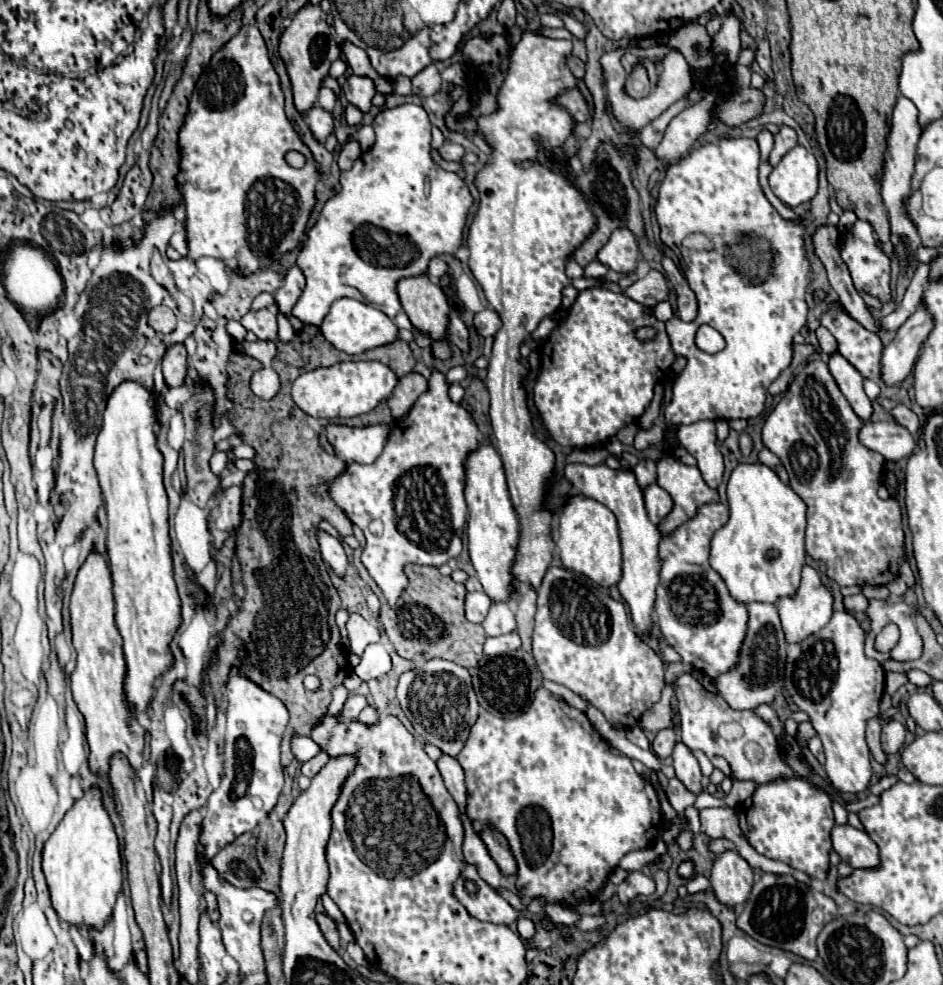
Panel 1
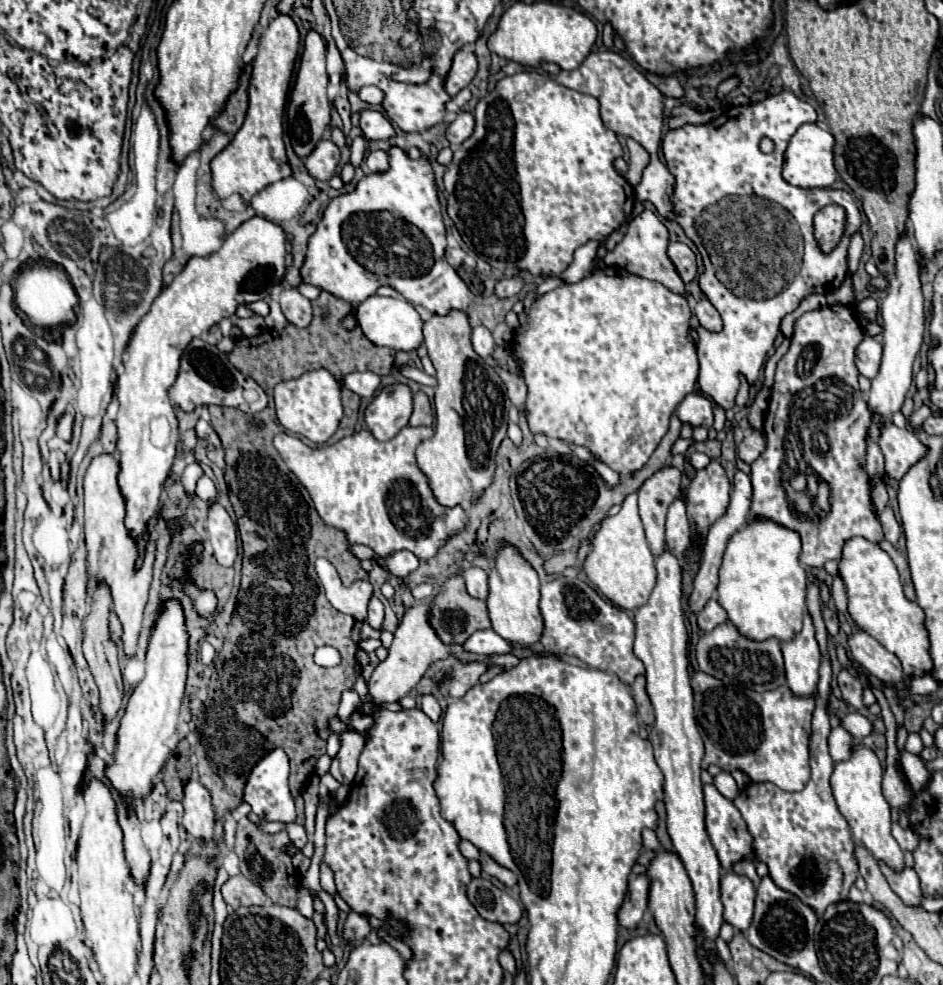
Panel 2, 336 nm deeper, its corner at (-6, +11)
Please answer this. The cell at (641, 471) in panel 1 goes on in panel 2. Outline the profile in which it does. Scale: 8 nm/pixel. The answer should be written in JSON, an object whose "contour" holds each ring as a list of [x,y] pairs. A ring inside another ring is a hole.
{"contour":[[[666,464],[658,472],[654,472],[654,476],[650,476],[638,490],[640,518],[654,556],[664,552],[666,510],[670,502],[680,494],[680,478],[682,472],[676,466]]]}

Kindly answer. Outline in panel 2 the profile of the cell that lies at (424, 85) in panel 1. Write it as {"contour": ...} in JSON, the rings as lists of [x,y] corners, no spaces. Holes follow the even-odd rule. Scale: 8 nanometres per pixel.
{"contour":[[[458,50],[454,54],[454,60],[452,60],[452,68],[444,80],[444,88],[450,96],[458,94],[458,90],[462,90],[464,86],[470,84],[470,80],[474,78],[478,70],[478,62],[476,62],[476,56],[472,52],[464,52],[464,50]]]}

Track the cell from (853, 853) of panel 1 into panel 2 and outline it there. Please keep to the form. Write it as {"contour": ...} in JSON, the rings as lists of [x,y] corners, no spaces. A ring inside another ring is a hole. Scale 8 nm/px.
{"contour":[[[878,860],[878,866],[882,868],[882,874],[886,876],[890,888],[906,902],[906,904],[920,904],[922,900],[922,890],[920,890],[920,882],[918,882],[918,874],[914,868],[902,868],[902,872],[890,872],[890,868],[886,868],[886,864],[882,864],[882,860]]]}

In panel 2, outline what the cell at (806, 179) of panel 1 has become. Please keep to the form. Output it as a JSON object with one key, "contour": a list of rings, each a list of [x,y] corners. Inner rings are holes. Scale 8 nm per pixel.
{"contour":[[[802,124],[788,142],[788,148],[784,154],[782,178],[788,184],[800,186],[800,188],[828,188],[828,186],[832,186],[832,182],[836,180],[832,146],[834,146],[834,138],[830,132],[818,128],[816,124]]]}

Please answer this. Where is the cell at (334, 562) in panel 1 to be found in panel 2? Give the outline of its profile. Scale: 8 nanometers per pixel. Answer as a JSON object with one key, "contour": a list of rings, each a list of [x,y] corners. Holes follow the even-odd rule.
{"contour":[[[372,596],[368,608],[368,624],[372,628],[382,628],[382,622],[384,622],[384,604],[376,596]]]}

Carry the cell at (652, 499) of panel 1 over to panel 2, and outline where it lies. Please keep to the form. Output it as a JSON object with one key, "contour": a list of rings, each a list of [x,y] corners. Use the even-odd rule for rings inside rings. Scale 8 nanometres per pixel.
{"contour":[[[678,496],[678,500],[674,500],[668,508],[668,514],[666,514],[666,544],[668,544],[670,552],[678,558],[682,558],[686,548],[690,546],[690,528],[688,528],[686,506],[684,506],[682,496]]]}

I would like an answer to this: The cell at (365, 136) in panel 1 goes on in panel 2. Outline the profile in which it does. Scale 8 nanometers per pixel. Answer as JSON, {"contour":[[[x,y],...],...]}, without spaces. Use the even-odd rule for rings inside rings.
{"contour":[[[370,150],[364,156],[364,164],[370,172],[382,172],[388,168],[388,156],[384,150]]]}

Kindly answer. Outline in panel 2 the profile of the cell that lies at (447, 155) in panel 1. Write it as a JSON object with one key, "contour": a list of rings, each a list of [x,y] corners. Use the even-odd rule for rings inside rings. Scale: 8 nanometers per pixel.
{"contour":[[[460,112],[456,116],[456,120],[448,126],[446,130],[446,138],[450,142],[452,148],[460,146],[466,138],[470,138],[474,132],[474,116],[470,112]]]}

